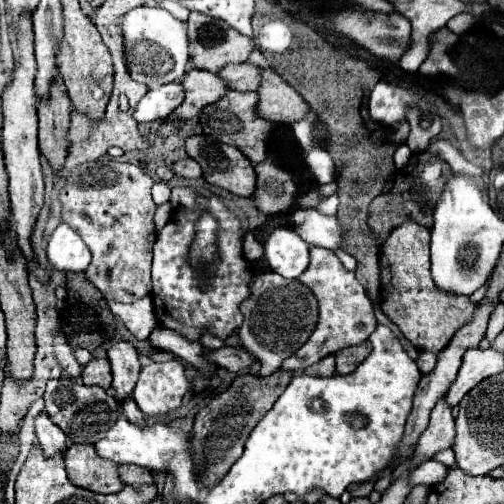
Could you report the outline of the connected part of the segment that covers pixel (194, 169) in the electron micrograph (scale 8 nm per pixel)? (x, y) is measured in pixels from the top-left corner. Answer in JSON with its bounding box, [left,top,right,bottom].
[172,159,202,179]

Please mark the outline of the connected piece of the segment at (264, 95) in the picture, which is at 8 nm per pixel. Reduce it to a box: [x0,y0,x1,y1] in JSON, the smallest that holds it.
[258,69,310,123]

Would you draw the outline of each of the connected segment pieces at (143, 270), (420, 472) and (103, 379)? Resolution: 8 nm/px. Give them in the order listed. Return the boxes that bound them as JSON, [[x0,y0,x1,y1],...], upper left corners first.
[[60,157,156,303],[410,459,448,487],[82,359,112,389]]

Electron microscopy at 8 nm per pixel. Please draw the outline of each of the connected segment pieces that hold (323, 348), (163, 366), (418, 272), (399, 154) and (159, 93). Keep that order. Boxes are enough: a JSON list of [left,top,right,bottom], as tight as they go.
[[282,247,378,371],[134,361,188,417],[380,219,476,353],[393,144,413,170],[134,83,184,123]]

